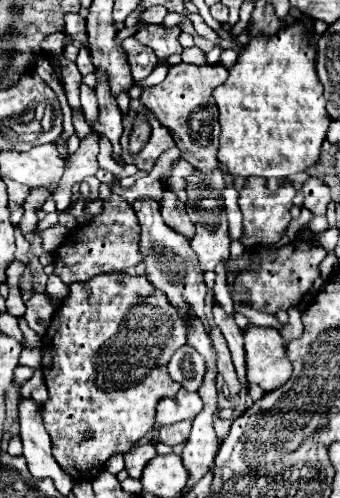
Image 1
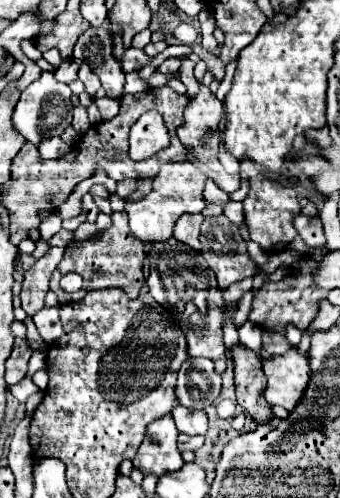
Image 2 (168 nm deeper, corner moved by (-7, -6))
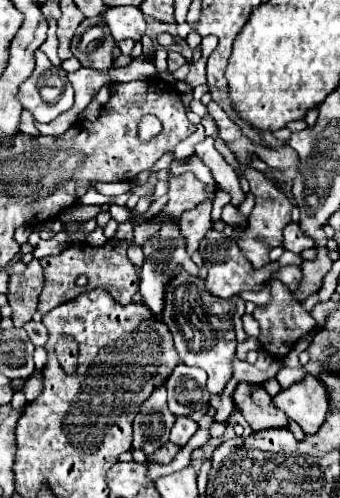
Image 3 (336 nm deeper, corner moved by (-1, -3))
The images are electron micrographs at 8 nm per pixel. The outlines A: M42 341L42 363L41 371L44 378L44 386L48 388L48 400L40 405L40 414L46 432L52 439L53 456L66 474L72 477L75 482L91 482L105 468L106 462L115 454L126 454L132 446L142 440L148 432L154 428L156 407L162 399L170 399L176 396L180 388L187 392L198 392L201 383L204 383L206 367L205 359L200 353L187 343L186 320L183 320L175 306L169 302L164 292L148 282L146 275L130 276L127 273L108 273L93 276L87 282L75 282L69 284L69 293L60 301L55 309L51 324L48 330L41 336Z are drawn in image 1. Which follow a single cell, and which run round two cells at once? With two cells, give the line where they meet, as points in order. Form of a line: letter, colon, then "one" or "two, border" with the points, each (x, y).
A: two, border (186, 343), (171, 356), (166, 367), (168, 374), (182, 387)

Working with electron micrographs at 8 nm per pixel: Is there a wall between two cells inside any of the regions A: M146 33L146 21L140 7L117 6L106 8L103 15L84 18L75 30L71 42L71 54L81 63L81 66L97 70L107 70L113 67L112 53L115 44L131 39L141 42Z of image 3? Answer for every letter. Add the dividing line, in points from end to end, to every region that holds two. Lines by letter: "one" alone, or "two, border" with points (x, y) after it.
A: two, border (103, 15), (108, 29), (115, 43)

